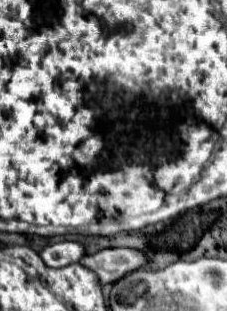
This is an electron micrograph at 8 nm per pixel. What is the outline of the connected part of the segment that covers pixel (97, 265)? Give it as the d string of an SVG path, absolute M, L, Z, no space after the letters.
M111 247L103 249L95 255L87 255L81 261L85 267L95 271L101 279L101 283L115 283L117 279L125 277L131 271L137 271L141 267L151 265L151 257L141 249L131 247Z

